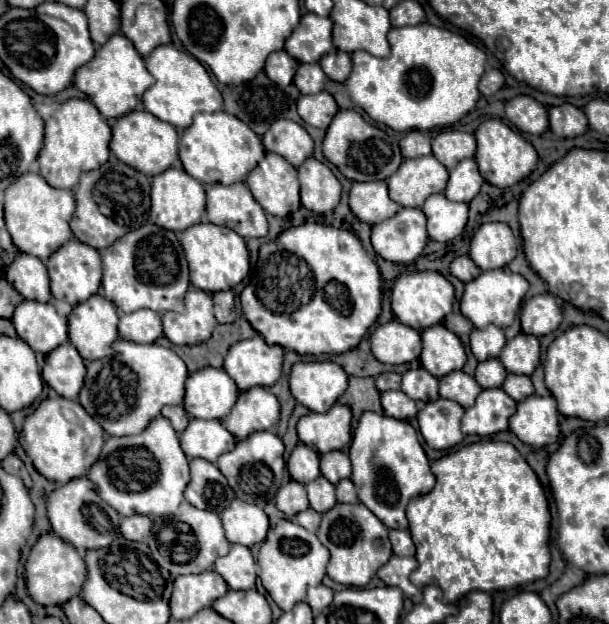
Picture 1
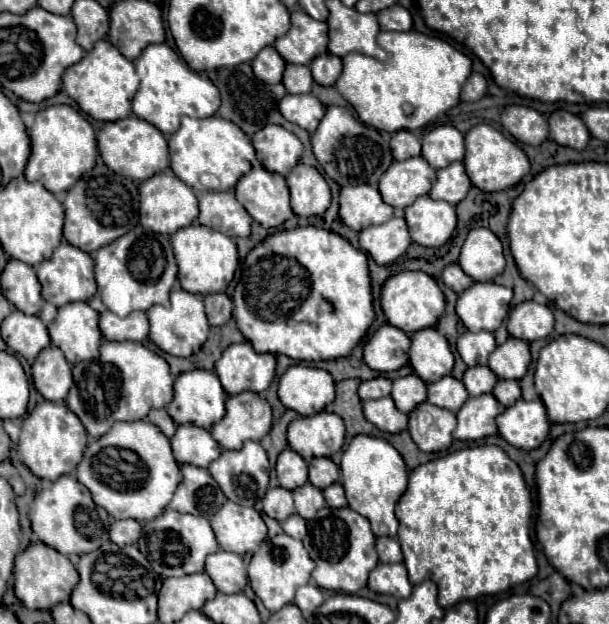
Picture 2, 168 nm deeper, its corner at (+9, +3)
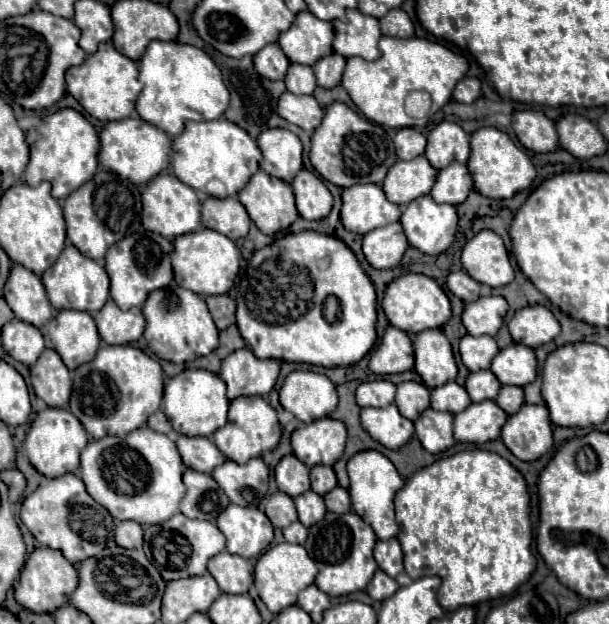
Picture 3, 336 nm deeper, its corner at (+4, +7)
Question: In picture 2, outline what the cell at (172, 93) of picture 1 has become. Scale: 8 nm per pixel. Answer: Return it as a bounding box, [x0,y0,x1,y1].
[133,43,221,133]

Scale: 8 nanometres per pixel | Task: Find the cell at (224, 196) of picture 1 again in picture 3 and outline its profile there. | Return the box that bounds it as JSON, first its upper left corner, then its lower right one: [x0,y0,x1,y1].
[202,197,250,239]

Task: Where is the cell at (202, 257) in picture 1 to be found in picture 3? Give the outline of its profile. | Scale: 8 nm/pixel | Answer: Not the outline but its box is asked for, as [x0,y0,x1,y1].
[172,229,240,295]

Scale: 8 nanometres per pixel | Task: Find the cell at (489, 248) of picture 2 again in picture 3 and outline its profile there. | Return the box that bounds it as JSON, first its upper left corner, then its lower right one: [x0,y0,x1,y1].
[462,229,514,287]

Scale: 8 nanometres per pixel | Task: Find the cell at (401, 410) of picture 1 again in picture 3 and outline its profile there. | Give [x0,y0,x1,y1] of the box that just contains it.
[360,403,414,449]

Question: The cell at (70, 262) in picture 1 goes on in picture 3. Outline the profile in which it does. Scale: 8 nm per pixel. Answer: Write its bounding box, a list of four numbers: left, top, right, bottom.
[42,243,110,313]

